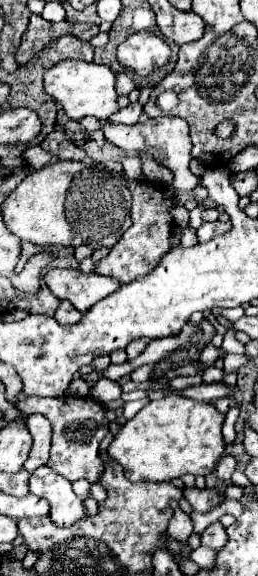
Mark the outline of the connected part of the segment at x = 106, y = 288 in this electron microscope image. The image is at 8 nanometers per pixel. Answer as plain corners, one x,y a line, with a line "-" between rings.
50,268
44,280
56,298
70,300
80,312
88,312
98,300
120,288
120,282
108,276
84,274
78,268

